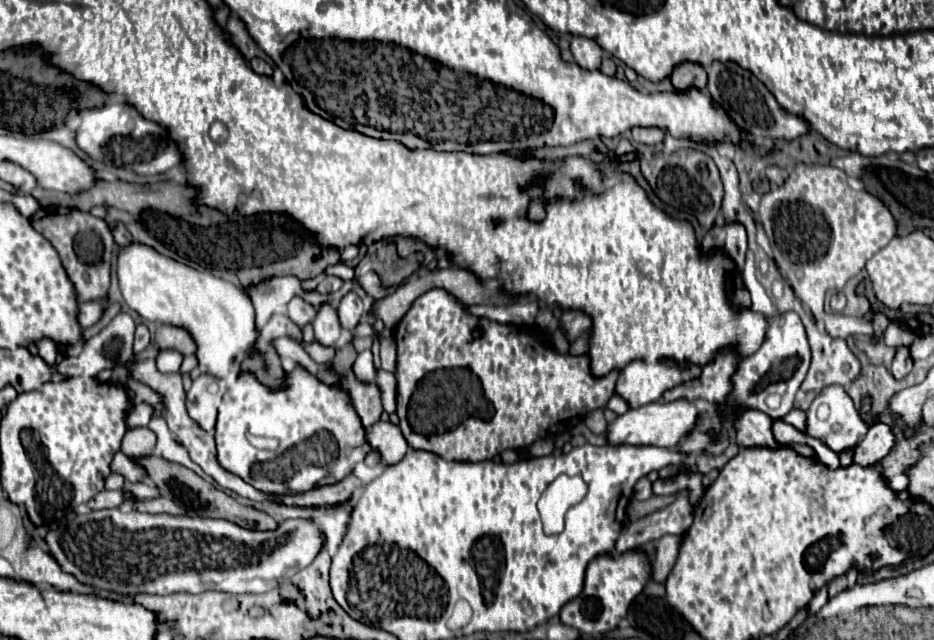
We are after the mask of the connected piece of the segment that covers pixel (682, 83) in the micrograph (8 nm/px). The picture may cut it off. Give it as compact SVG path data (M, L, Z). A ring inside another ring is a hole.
M683 62L676 66L670 80L676 91L686 91L690 85L704 89L707 84L707 73L701 65Z

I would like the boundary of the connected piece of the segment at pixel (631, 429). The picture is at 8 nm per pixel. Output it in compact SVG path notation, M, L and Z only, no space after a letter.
M678 399L672 403L654 401L652 405L642 405L640 409L628 409L624 415L618 415L606 427L606 437L610 445L656 445L656 447L674 447L678 445L686 433L692 431L698 407L686 399Z

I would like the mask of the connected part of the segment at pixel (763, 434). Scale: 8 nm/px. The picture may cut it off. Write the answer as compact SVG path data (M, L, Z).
M748 409L744 411L738 421L736 421L736 441L742 449L748 447L770 447L770 449L780 449L780 445L774 435L772 435L772 423L774 419L768 417L766 413Z

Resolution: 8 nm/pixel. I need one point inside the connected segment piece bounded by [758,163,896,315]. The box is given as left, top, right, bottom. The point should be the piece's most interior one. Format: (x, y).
(821, 231)

